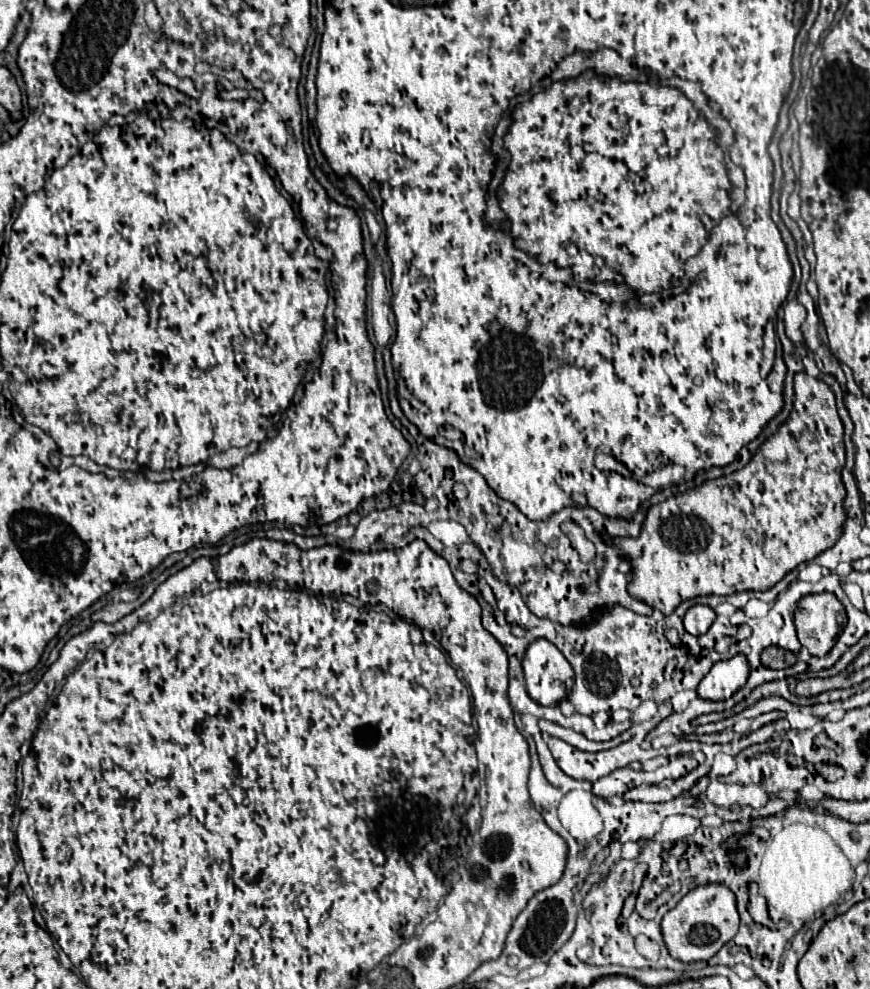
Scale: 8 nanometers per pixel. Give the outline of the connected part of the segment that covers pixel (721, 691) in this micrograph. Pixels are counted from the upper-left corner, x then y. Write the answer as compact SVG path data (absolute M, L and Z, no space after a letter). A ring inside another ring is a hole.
M741 654L713 664L709 674L697 686L697 696L703 700L727 700L733 692L745 686L749 678L747 658Z

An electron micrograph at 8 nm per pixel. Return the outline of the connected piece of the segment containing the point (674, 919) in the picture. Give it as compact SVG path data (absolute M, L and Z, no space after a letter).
M707 884L693 888L681 902L663 916L661 930L667 950L673 958L683 962L709 960L725 942L729 942L739 928L739 914L735 910L735 894L719 884Z

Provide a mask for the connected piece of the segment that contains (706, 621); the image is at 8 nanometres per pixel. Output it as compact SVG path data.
M697 604L697 606L693 606L693 608L687 610L687 614L683 618L683 626L685 626L685 630L689 634L701 636L701 634L705 634L709 630L709 626L713 624L713 620L715 620L713 608Z

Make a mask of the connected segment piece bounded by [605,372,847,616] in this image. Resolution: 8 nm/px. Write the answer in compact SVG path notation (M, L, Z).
M805 372L795 374L793 386L795 400L787 422L759 446L745 468L731 474L735 484L727 484L727 476L707 480L661 504L649 506L637 538L605 540L617 546L631 564L627 592L633 598L669 616L683 600L697 596L729 596L745 590L765 592L795 566L811 562L839 540L847 514L843 510L845 486L841 480L845 466L843 424L837 416L835 396L825 382Z

